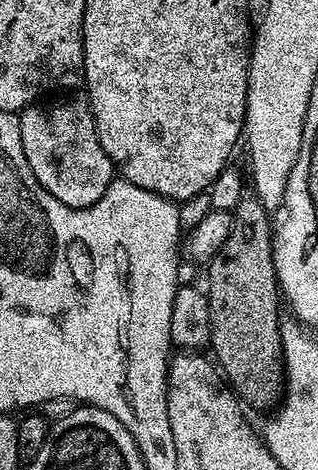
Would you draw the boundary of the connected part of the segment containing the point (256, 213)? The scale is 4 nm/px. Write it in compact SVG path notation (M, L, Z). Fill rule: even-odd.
M244 194L232 211L232 219L230 224L230 232L228 238L224 240L224 245L217 251L217 254L208 262L208 286L206 285L206 293L209 298L209 322L210 322L210 350L213 350L216 358L215 363L218 365L219 371L229 384L229 387L249 406L256 408L266 408L271 405L273 407L281 397L284 390L284 361L282 359L282 318L278 310L278 300L280 304L280 289L278 287L278 276L275 274L275 262L273 252L273 223L267 207L257 196L253 194Z

